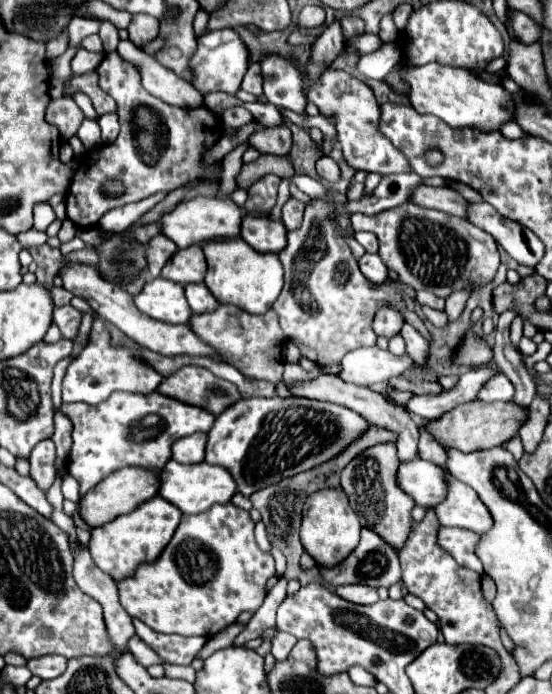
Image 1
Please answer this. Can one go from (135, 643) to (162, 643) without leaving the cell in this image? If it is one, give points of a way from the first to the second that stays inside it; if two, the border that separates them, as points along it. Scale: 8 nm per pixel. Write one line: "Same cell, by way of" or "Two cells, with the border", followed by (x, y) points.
Two cells, with the border (135, 635), (138, 635), (150, 648), (152, 648), (154, 652), (156, 652), (156, 654), (159, 654), (164, 660), (166, 660), (167, 663)

